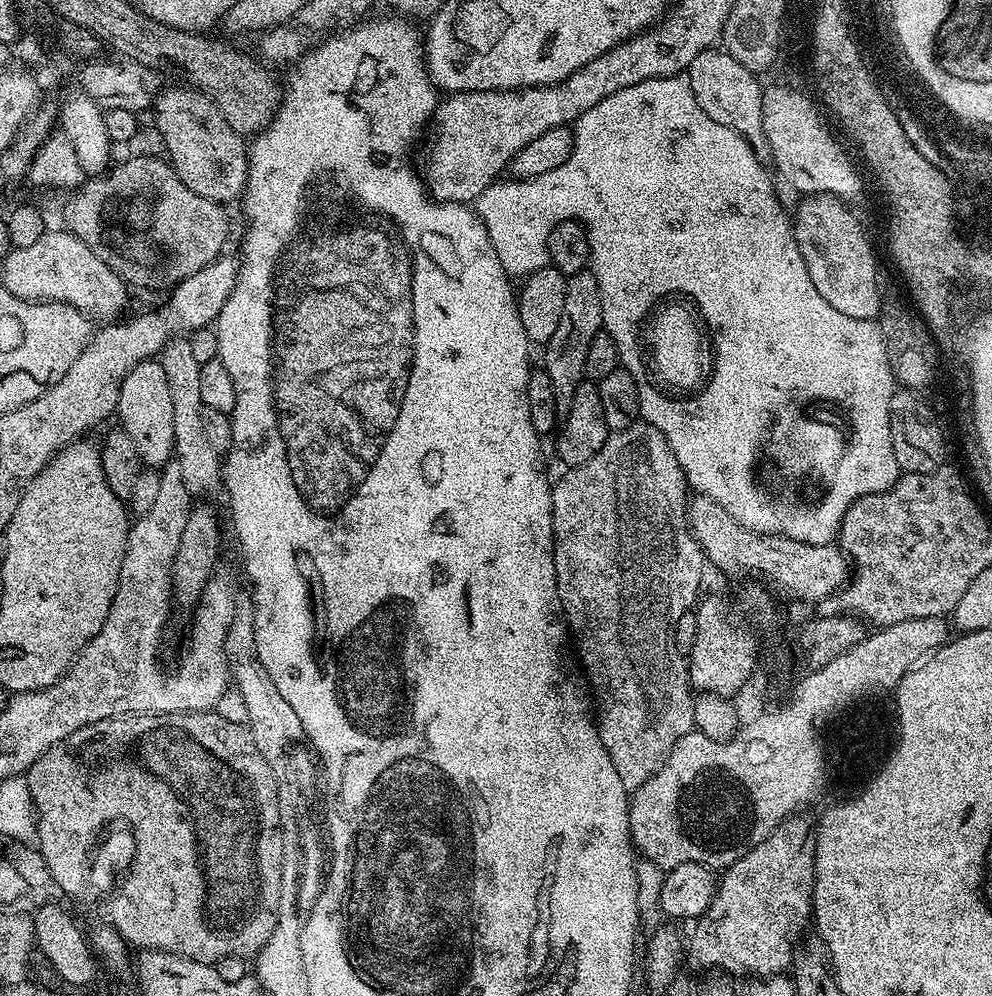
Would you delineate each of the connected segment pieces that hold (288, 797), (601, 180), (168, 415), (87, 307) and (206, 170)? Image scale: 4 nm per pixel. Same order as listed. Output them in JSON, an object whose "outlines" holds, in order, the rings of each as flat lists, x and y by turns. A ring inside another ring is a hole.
{"outlines":[[[247,615,235,617,225,637,224,653,235,691,242,694,242,700,246,705,246,727,251,734,251,740,274,774,275,786,278,790,278,810,282,814,290,806,304,806,302,800,304,800,304,790,307,790,306,783,298,782,297,776,291,775,288,766,284,766,286,762,280,760,284,752,282,750,285,748,284,744,288,742,299,744,305,739,302,722,299,721,298,714,294,713,294,708,282,698,274,682,270,681,270,676,257,658,253,624]],[[687,75,654,77,634,86,626,86,626,90,610,94,610,98,602,98,598,106,593,106,586,110,586,114,579,116,574,121,572,153,570,158,566,158,566,162,562,162,562,166,546,170,546,174,538,174,529,180,507,178,508,180,501,179,492,183,474,201,474,211,486,226,486,234,490,234,498,262,502,262,504,271,512,278,527,277,529,272,536,271,538,262,548,260,548,239,554,226,558,226,563,220,579,220,588,233,590,271,596,275,600,291,603,331,614,338,620,364,634,378,640,395,643,423,654,426,664,435,670,450,674,450,674,458,678,458,678,466,682,466,691,491,709,496,742,526,752,524,751,531,792,524,792,528,784,528,786,538,812,544,831,544,837,539,846,510,850,510,855,500,868,494,885,492,902,475,891,438,890,400,894,391,894,377,886,358,886,342,882,342,879,323,876,320,850,318,847,314,834,310,834,306,830,306,830,302,826,302,826,298,822,298,822,294,814,290,806,262,802,262,802,253,792,237,789,213,788,216,784,213,784,208,776,197,776,188,764,167,746,138,742,138,742,134,730,130,730,126,722,126,722,122,714,122,714,118,710,118,710,114,706,114,706,110,698,106],[817,398,822,398,822,402,836,403,845,412,846,418,850,418,850,430,846,436,839,428,804,424,800,411,804,409,804,404],[804,448,812,451,811,456,799,455],[788,452,796,454,793,455,792,466,802,480,821,480,828,485,820,492,820,504,810,506,808,520,796,520,796,516,792,516,792,508,784,508,784,498,766,495,758,483,758,480,768,480,768,476,758,476,761,457,769,456,773,462,780,462,787,458]],[[159,359,142,361,126,374,125,381,122,382,115,415,118,419,120,418,119,427,123,428,126,434,130,434,130,442,134,442,134,446,138,450,141,465,160,470,173,459,174,406,170,399,170,385,166,382,166,374,162,371]],[[45,230,38,242,12,249,2,262,4,289,23,300,69,304,89,318,119,317,129,292,124,281,102,262,102,258,98,258,98,254,94,254,94,250,90,250,90,246,86,246,86,242,72,232,59,231]],[[179,86,180,88,168,88,159,93,154,100,156,108,156,132,160,135,160,140,164,143,166,159,171,164,172,169,202,198,210,198,216,204,225,206,231,205,231,200,241,199,244,187,248,185,248,151,246,149,245,137,235,132,226,122,222,110,208,96,202,92,197,92,191,86]]]}

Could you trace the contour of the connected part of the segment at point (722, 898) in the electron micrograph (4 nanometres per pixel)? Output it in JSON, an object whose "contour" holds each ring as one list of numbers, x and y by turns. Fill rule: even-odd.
{"contour":[[797,814,788,817,774,829,771,834,766,837,762,842,758,842,758,846,754,846,742,858,738,858,733,864,729,864,727,868,723,869,722,875,719,877,716,893,710,902,710,906,702,915,699,920,695,921,692,932,692,944,687,945,686,952,694,963,700,967,700,970,719,970,725,974,731,974,733,977,741,978,767,978,769,976,778,976,787,973,792,967,793,955,805,935,806,929,809,927,812,920,812,895,814,894,814,878,816,877,816,833,814,831,814,824,804,817,804,814]]}

